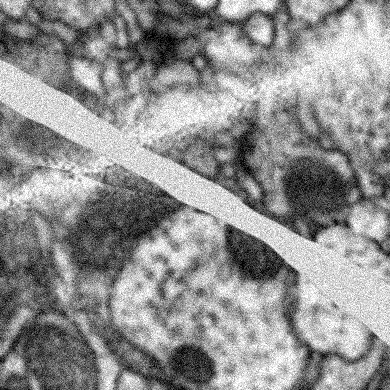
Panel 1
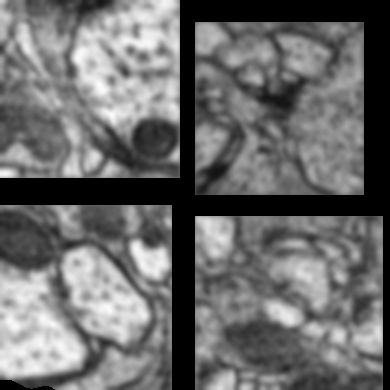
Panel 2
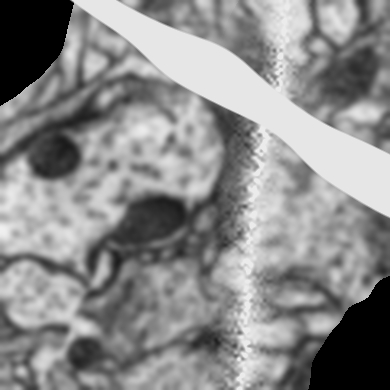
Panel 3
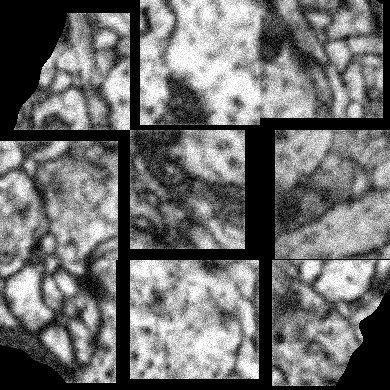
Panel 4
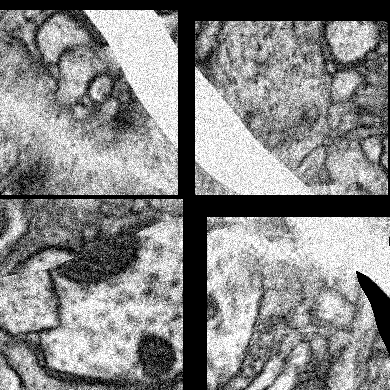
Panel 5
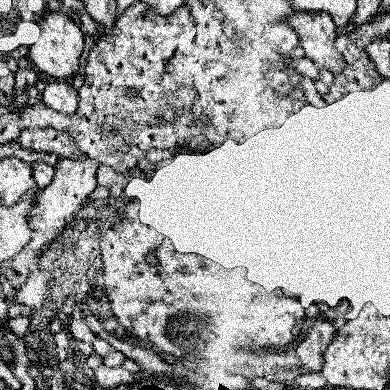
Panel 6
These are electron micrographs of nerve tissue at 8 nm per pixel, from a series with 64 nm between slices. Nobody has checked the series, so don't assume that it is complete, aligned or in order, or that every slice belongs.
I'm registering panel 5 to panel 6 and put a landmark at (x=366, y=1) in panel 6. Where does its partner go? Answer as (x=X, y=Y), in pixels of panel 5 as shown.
(x=29, y=32)

